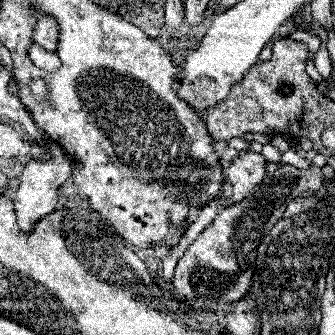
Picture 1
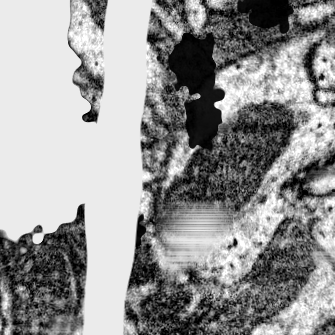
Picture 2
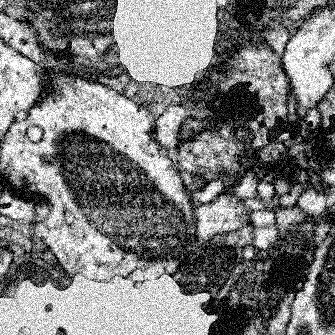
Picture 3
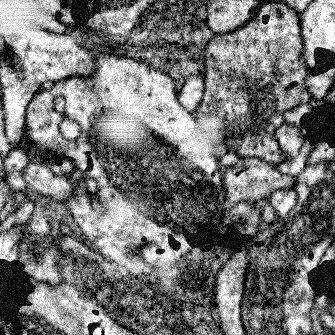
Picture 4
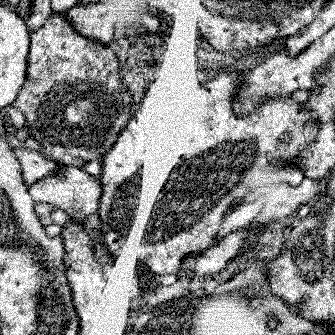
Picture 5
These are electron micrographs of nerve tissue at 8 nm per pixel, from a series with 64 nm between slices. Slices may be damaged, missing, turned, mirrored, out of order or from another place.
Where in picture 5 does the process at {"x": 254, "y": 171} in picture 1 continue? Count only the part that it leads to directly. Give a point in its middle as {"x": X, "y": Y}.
{"x": 76, "y": 192}

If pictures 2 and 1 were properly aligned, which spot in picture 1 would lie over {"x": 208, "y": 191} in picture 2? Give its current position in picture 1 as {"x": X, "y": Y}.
{"x": 172, "y": 161}

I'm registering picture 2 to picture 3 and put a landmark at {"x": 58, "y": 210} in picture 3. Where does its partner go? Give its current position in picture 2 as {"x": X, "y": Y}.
{"x": 272, "y": 190}

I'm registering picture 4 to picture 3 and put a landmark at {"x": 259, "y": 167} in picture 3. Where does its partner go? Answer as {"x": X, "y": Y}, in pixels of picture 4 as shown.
{"x": 281, "y": 131}

